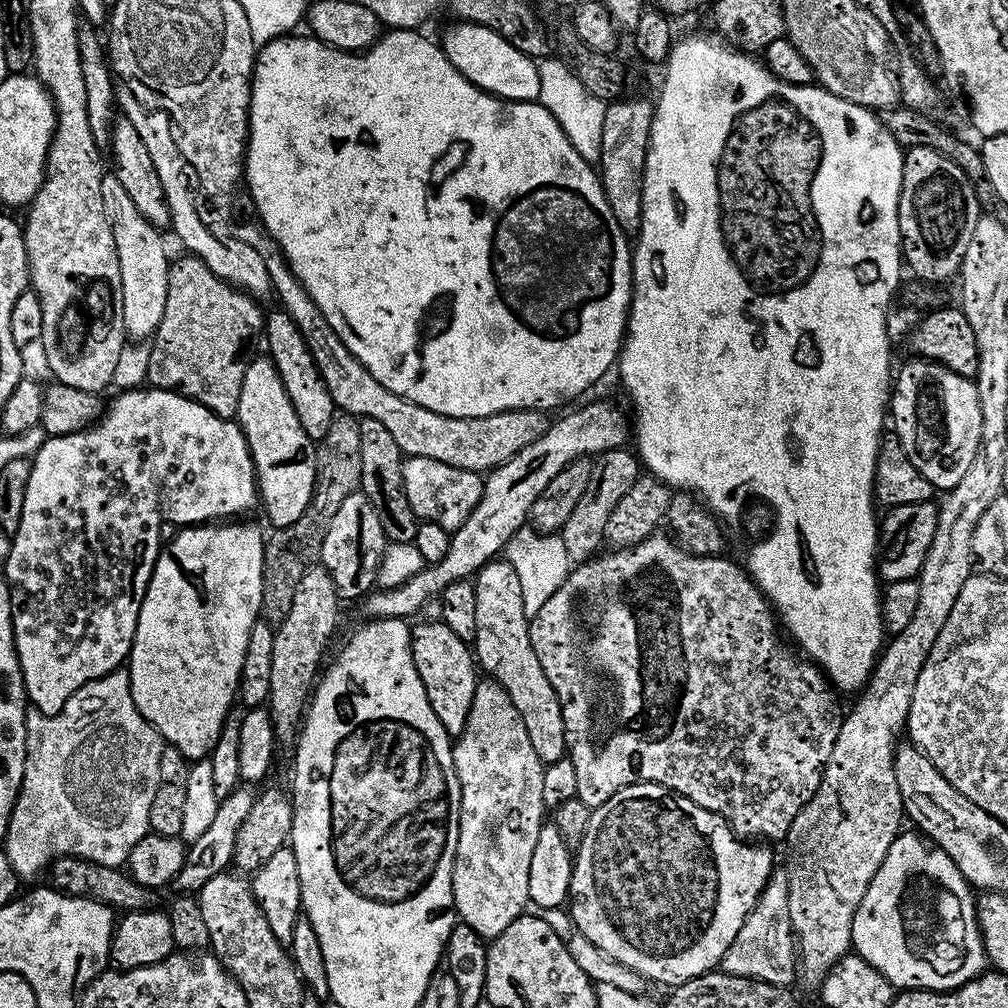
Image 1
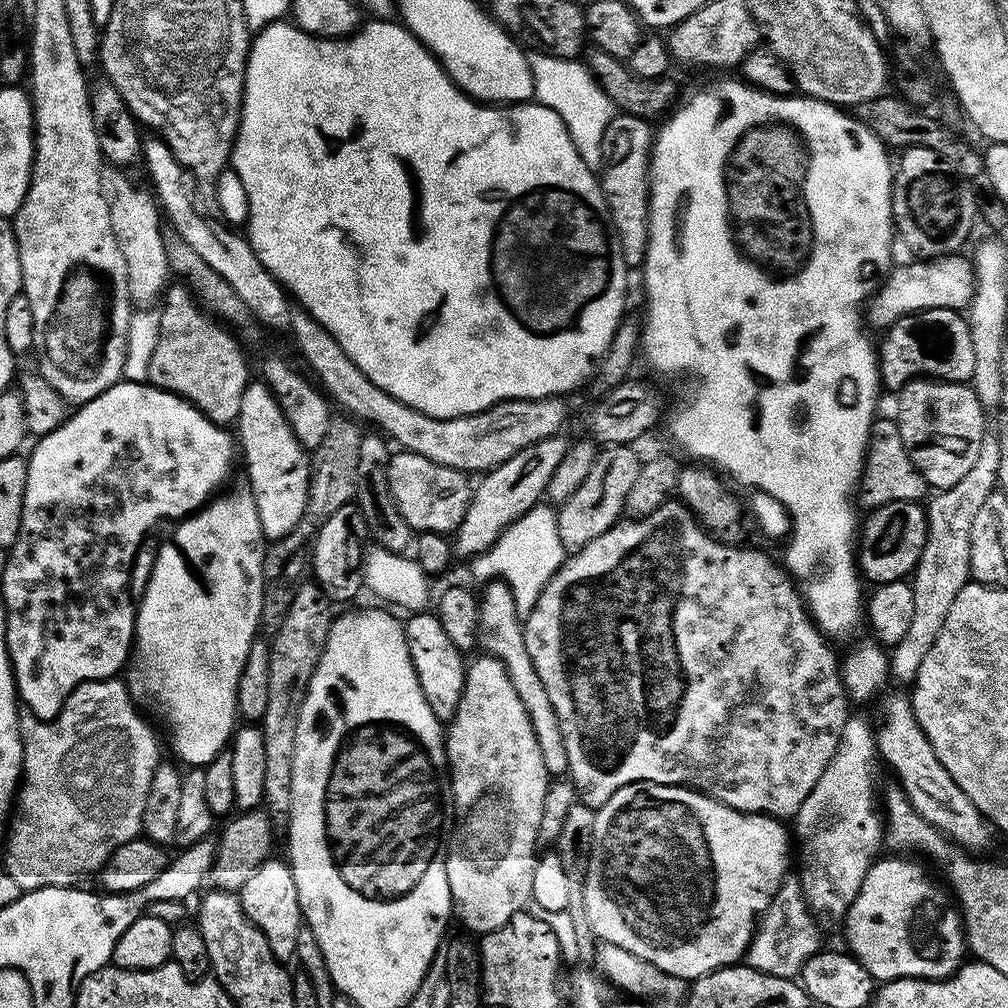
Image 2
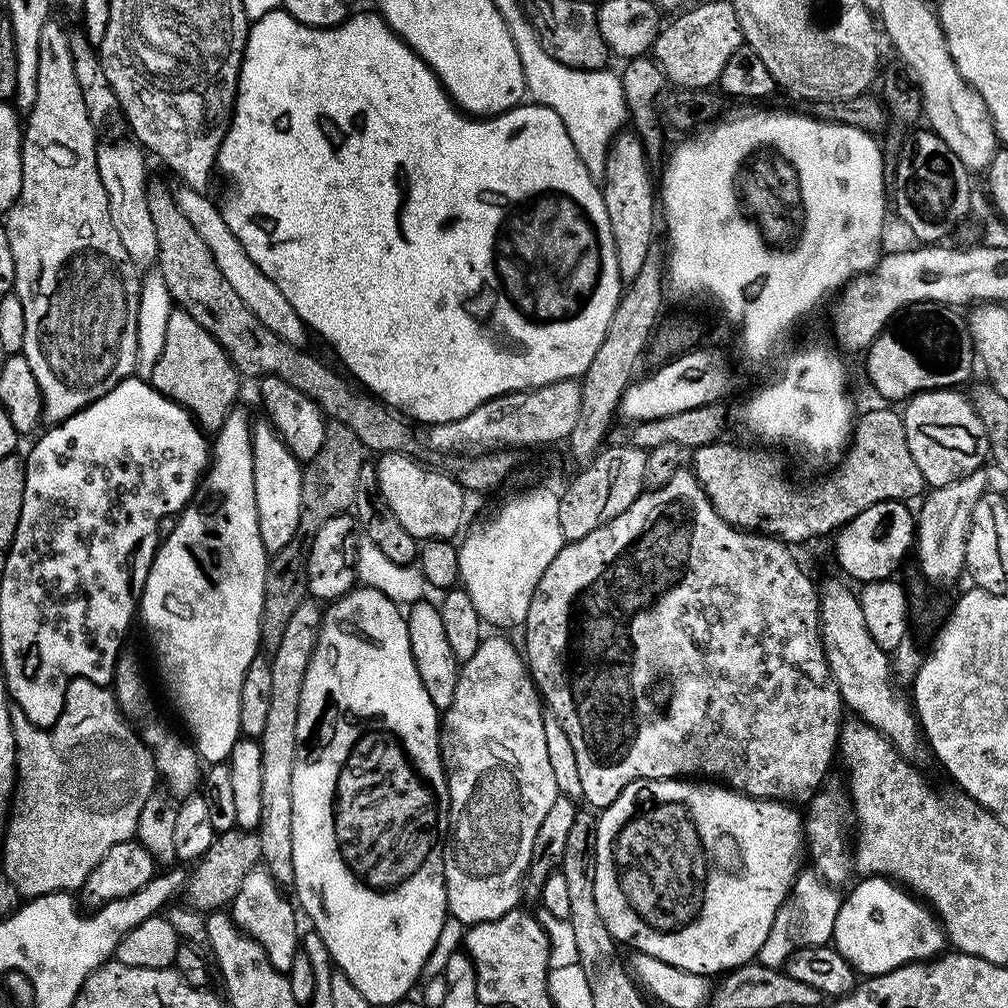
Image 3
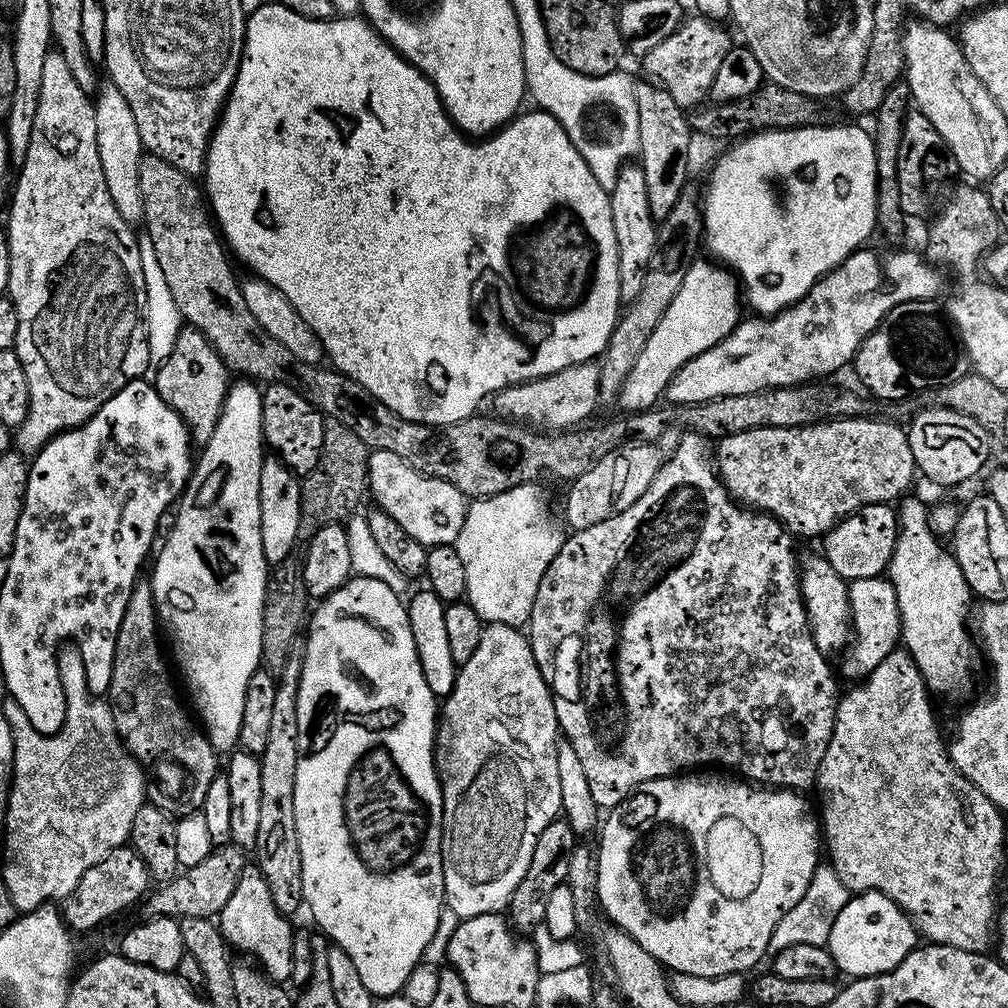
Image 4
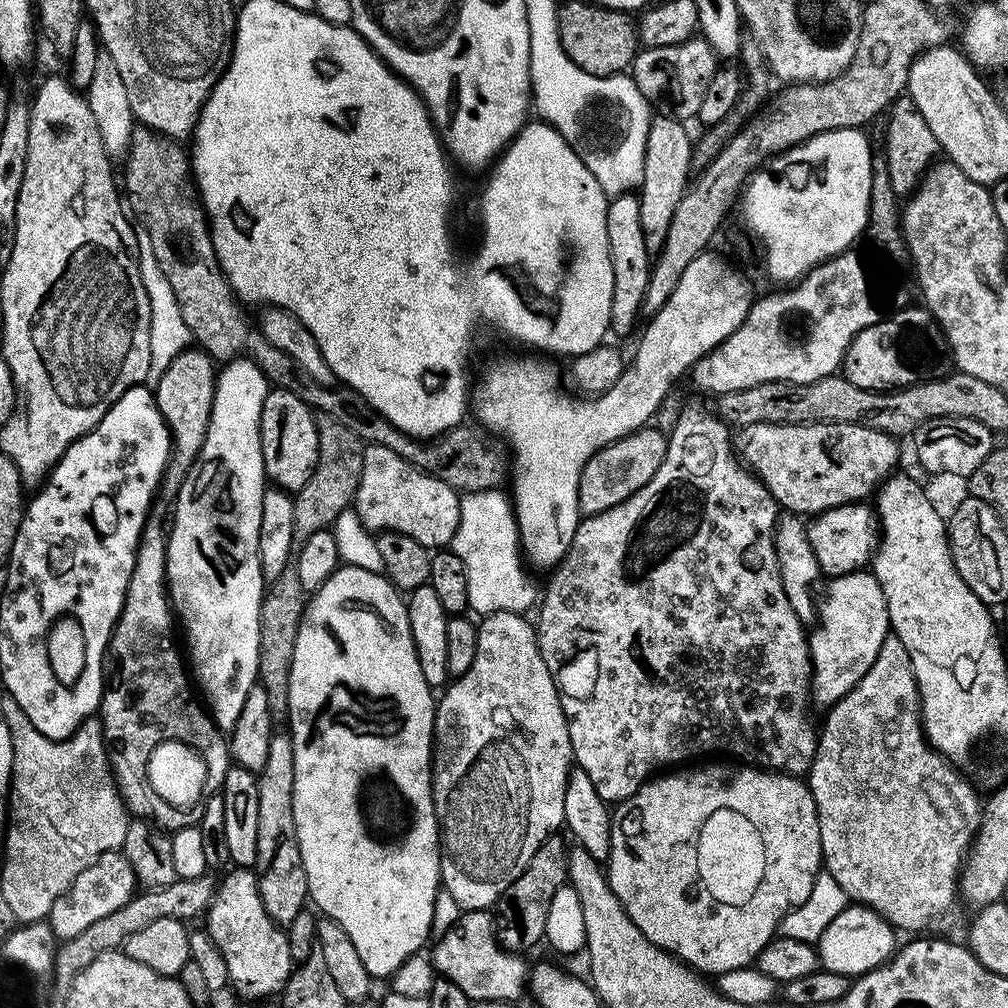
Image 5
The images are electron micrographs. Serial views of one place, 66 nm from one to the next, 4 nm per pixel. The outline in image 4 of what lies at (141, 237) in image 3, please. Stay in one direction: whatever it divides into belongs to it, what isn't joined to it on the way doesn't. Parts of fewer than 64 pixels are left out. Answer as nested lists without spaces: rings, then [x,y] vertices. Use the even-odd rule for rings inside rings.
[[[104,82],[94,93],[94,130],[98,138],[98,158],[102,162],[102,174],[106,174],[106,186],[110,186],[110,198],[114,198],[114,206],[118,206],[118,214],[129,222],[143,221],[142,194],[138,191],[138,166],[146,149],[138,134],[138,125],[134,123],[134,114],[126,98],[122,98],[122,90],[110,82]]]

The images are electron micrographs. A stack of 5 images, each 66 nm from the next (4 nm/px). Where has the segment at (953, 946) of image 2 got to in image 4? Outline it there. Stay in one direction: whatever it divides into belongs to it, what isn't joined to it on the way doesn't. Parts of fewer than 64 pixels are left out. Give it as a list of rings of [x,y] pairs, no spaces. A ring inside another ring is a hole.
[[[862,892],[848,899],[842,914],[834,918],[826,947],[841,973],[859,978],[894,970],[917,944],[918,933],[912,919],[894,901],[881,892]]]

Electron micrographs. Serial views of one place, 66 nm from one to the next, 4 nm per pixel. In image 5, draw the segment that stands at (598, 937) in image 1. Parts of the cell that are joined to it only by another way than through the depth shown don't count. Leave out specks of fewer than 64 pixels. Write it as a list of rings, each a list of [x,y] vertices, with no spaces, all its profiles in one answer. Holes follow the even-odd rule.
[[[732,762],[724,763],[728,764],[708,764],[705,768],[692,768],[689,772],[676,770],[673,771],[676,772],[673,776],[664,776],[661,780],[649,779],[633,796],[619,801],[611,813],[612,833],[606,861],[610,890],[614,892],[626,914],[630,914],[634,926],[638,926],[638,930],[642,930],[642,934],[646,934],[646,938],[650,938],[654,946],[672,953],[677,960],[683,960],[689,968],[700,974],[721,974],[749,967],[756,955],[777,935],[784,915],[793,912],[798,906],[802,906],[802,902],[806,902],[806,898],[810,898],[810,890],[814,890],[814,882],[822,871],[818,814],[807,783],[782,772],[755,766],[737,766]]]

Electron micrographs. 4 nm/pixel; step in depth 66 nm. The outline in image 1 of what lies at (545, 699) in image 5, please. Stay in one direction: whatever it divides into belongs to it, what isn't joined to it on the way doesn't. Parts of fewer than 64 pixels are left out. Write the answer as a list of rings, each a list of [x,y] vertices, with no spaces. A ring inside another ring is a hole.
[[[484,678],[474,690],[474,700],[470,702],[470,714],[460,736],[455,737],[452,746],[454,770],[458,774],[460,787],[460,825],[458,826],[458,846],[452,867],[452,906],[456,915],[466,925],[485,938],[502,934],[514,918],[525,915],[530,886],[530,858],[538,843],[540,829],[546,823],[546,809],[542,802],[542,774],[544,764],[534,754],[530,746],[530,734],[522,726],[510,694],[502,690],[497,680]]]

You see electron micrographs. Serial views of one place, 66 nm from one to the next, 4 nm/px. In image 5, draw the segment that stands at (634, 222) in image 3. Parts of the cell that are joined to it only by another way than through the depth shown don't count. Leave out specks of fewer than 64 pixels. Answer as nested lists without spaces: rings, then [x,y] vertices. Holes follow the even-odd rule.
[[[639,195],[613,196],[609,199],[606,214],[606,242],[610,242],[610,266],[614,266],[614,298],[610,298],[608,327],[620,336],[630,335],[636,319],[641,319],[646,286],[650,282],[654,263],[646,250],[646,234],[642,234],[639,205]]]

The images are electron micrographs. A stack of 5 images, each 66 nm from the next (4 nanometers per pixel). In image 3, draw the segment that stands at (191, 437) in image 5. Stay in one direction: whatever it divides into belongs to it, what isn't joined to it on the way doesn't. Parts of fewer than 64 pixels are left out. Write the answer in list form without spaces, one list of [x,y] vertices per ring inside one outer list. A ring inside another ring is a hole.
[[[174,310],[166,324],[166,346],[154,362],[150,383],[157,392],[181,404],[205,433],[215,434],[226,418],[237,407],[236,395],[240,392],[242,377],[230,362],[226,350],[190,314]]]

